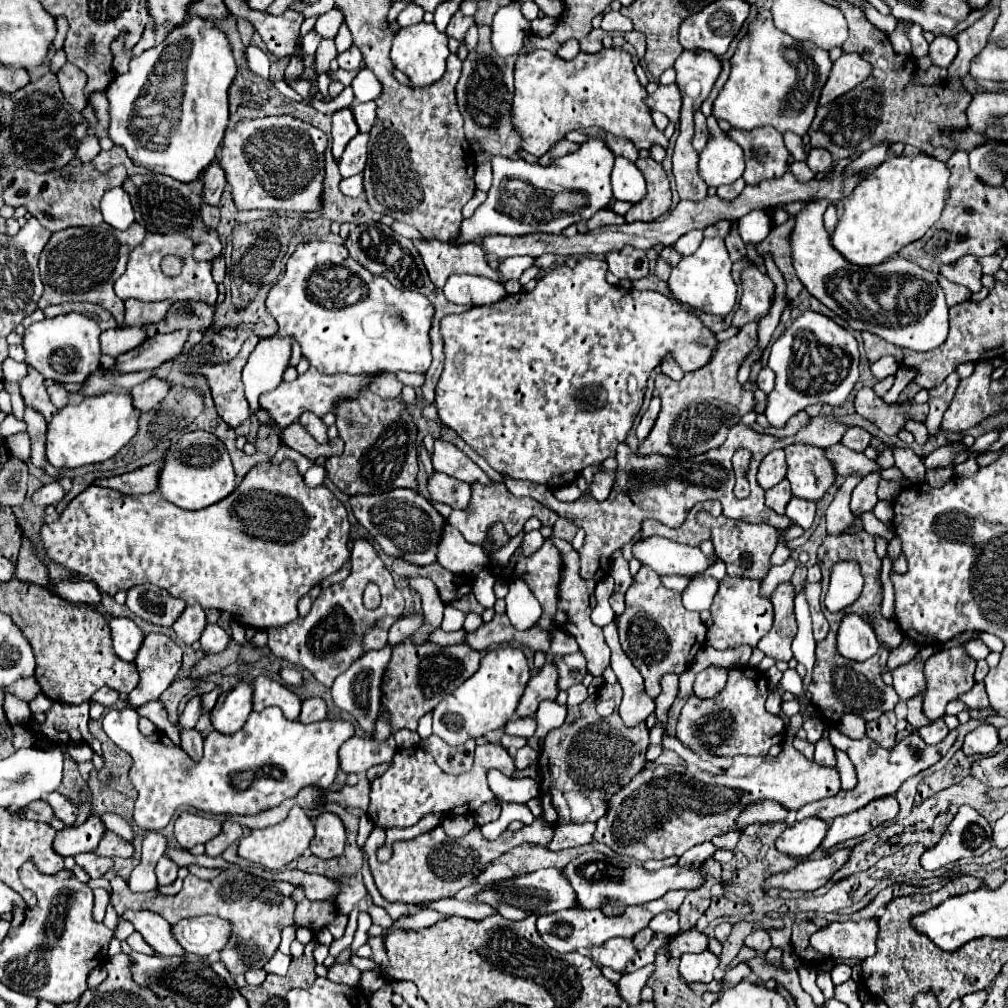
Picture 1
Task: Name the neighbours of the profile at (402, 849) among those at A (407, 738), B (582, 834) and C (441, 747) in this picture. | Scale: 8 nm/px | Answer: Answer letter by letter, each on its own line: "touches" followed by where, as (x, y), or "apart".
A: apart
B: touches (551, 835)
C: apart

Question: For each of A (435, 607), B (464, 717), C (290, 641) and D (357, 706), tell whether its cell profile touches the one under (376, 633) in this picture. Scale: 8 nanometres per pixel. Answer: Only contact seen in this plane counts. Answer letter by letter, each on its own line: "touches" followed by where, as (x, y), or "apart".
A: apart
B: apart
C: touches (371, 626)
D: touches (373, 649)

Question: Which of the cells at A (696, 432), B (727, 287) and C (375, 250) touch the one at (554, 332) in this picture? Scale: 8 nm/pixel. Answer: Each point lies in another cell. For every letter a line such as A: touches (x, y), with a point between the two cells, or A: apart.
A: touches (706, 364)
B: touches (676, 300)
C: touches (443, 346)

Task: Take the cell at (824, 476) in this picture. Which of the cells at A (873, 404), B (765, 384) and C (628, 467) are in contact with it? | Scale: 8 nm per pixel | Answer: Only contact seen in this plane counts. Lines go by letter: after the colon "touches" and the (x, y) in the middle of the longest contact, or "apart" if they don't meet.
A: apart
B: apart
C: touches (806, 443)

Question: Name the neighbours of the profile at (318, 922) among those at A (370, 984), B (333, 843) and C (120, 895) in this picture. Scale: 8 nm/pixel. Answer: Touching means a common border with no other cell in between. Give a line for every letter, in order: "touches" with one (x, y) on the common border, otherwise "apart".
A: apart
B: apart
C: touches (295, 906)

